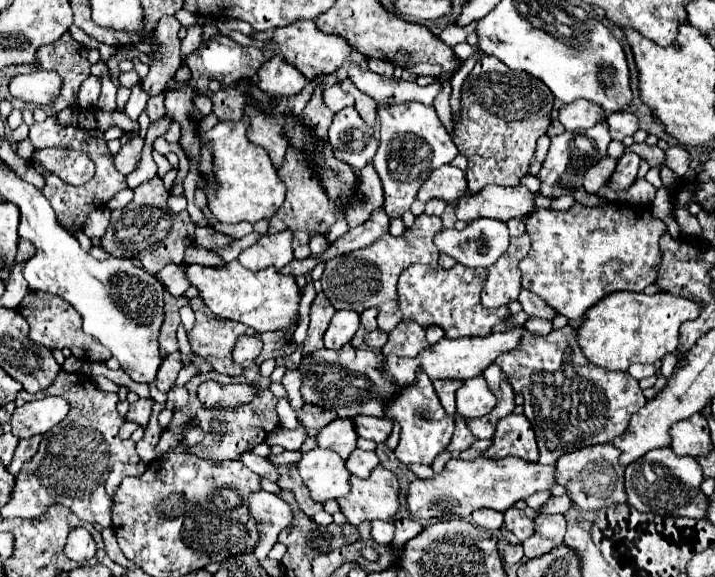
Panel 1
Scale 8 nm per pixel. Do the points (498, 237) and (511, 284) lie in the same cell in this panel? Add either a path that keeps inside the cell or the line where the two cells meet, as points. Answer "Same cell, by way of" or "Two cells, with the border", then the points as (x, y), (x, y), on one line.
Two cells, with the border (488, 269), (499, 257), (502, 257), (507, 252), (511, 238)

